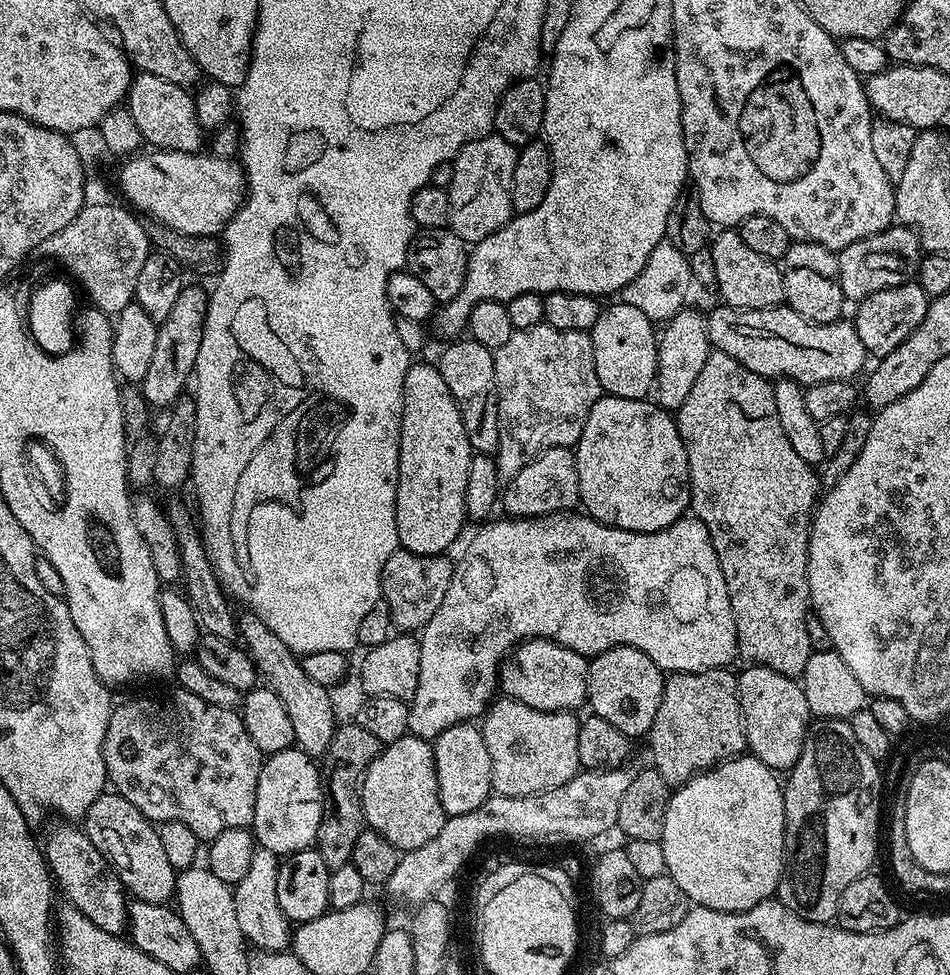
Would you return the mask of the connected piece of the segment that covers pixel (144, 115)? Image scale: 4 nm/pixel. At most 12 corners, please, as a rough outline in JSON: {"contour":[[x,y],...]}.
{"contour":[[149,72],[126,107],[145,145],[201,151],[206,133],[189,89]]}

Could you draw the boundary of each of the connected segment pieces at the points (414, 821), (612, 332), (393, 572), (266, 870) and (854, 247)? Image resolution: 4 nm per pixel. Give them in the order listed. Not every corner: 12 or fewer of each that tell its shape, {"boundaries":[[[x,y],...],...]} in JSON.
{"boundaries":[[[429,741],[385,744],[358,785],[365,825],[401,853],[446,819]],[[612,302],[594,322],[601,393],[653,395],[658,332]],[[397,547],[380,575],[392,627],[419,633],[454,567]],[[257,847],[234,886],[245,941],[289,947],[293,925],[278,906],[281,857]],[[887,228],[836,257],[845,301],[915,281],[920,240]]]}

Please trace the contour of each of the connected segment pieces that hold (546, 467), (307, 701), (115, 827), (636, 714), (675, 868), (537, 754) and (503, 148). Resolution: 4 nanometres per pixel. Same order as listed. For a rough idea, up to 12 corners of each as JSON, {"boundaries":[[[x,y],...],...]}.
{"boundaries":[[[572,448],[539,452],[502,492],[512,518],[580,504]],[[253,612],[238,636],[282,698],[295,747],[323,757],[338,727],[329,689]],[[105,791],[82,830],[129,897],[168,904],[178,872],[126,798]],[[642,650],[589,659],[587,707],[647,737],[665,672]],[[751,754],[669,795],[665,873],[750,910],[784,873],[781,777]],[[507,698],[482,731],[493,793],[529,796],[581,771],[580,720]],[[489,134],[452,161],[450,227],[474,246],[512,219],[517,145]]]}

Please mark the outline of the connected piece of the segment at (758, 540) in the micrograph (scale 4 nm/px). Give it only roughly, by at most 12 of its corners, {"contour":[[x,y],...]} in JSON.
{"contour":[[711,351],[675,413],[749,665],[812,657],[821,491],[767,379]]}

